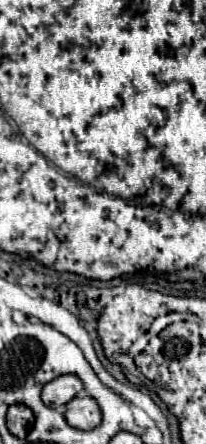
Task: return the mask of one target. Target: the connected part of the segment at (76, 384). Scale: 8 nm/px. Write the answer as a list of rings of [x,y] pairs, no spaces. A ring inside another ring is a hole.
[[[62,374],[44,386],[42,402],[52,408],[66,406],[80,392],[82,392],[82,380],[74,374]]]

